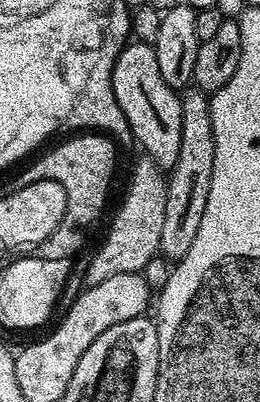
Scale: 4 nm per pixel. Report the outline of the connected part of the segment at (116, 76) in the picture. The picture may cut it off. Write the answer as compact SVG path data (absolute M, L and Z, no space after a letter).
M129 42L121 50L111 71L113 94L117 94L117 106L129 122L134 143L144 148L146 159L157 167L170 170L177 162L181 151L181 96L161 78L157 67L157 54L150 44Z

